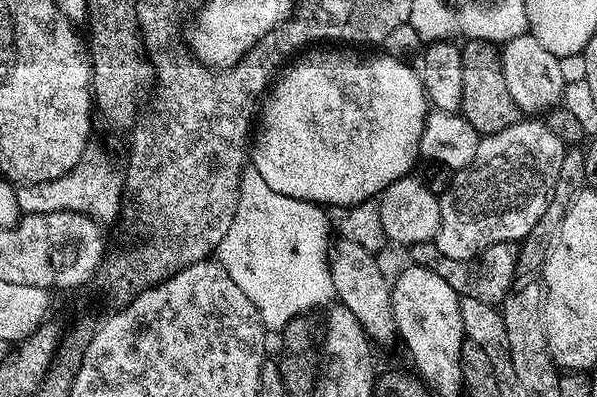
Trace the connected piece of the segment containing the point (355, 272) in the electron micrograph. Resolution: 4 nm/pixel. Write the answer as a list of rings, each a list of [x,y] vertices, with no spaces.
[[[339,238],[330,245],[329,261],[334,299],[355,315],[373,342],[378,345],[396,343],[395,319],[391,313],[391,284],[378,270],[376,253]]]

